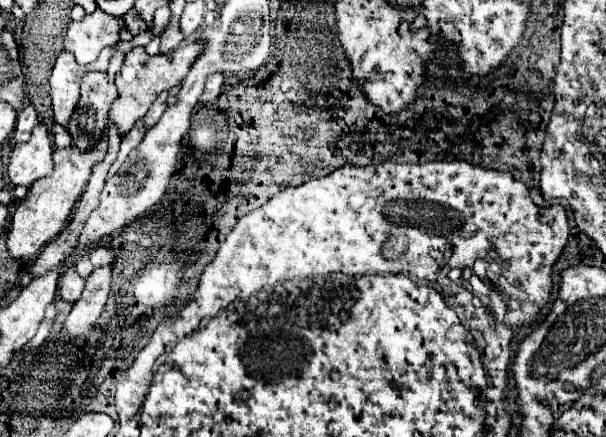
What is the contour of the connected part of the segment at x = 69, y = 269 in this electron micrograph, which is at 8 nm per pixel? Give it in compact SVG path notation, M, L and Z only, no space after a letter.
M69 264L63 268L61 272L61 284L59 284L59 296L69 302L69 304L75 304L79 298L81 298L81 292L83 292L83 286L85 286L85 280L77 274L75 266Z

